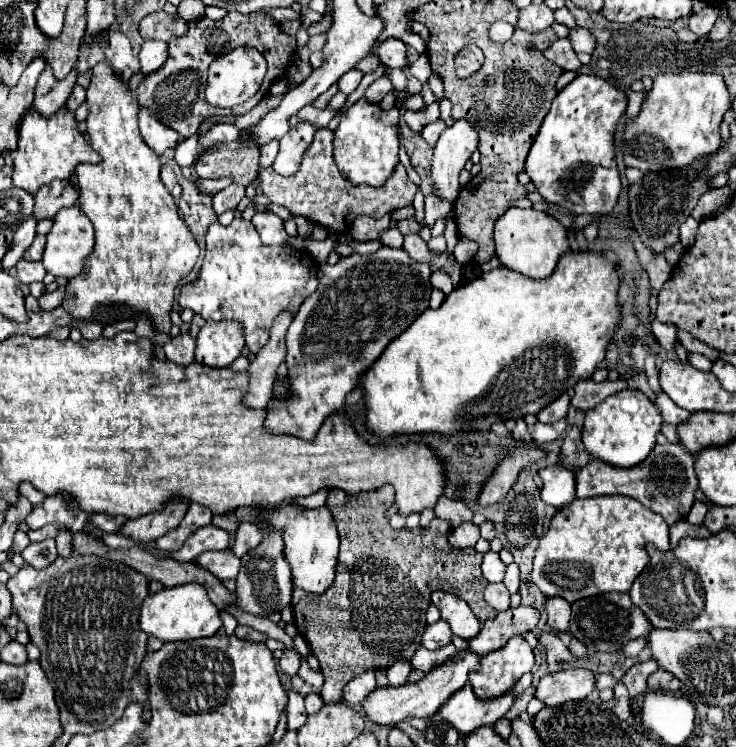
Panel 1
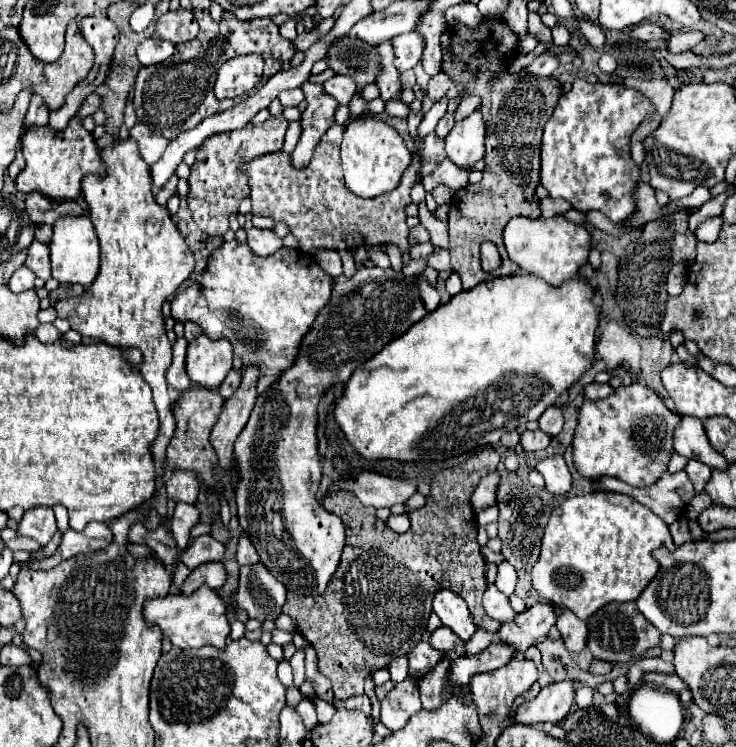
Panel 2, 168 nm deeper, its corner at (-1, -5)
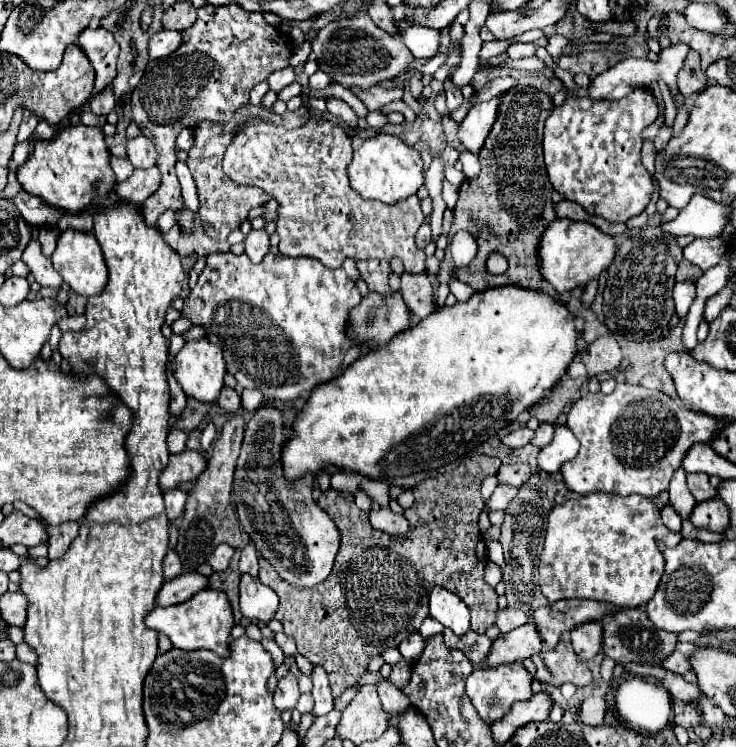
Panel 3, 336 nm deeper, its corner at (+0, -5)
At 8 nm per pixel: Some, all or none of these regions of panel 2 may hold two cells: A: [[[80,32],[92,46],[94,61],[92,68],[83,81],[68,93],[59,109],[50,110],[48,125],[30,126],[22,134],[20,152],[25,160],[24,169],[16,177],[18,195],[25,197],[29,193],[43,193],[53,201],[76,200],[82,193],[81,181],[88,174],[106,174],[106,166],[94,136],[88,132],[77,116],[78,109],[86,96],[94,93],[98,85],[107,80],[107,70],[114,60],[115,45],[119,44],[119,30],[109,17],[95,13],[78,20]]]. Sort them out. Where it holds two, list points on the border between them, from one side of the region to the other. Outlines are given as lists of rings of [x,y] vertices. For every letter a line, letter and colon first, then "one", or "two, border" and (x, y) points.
A: two, border (76, 116), (60, 129), (48, 125)

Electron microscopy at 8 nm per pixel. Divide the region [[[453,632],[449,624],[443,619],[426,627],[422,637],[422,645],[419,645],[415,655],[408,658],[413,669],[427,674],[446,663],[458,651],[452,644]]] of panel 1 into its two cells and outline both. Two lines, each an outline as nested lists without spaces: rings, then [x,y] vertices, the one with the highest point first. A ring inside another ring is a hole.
[[[443,619],[426,627],[422,637],[422,646],[427,650],[437,650],[452,643],[453,632]]]
[[[446,644],[445,647],[437,650],[427,650],[422,645],[419,645],[415,655],[408,658],[408,662],[413,669],[420,670],[421,673],[427,674],[439,667],[440,664],[446,663],[458,651],[458,648],[451,644]]]

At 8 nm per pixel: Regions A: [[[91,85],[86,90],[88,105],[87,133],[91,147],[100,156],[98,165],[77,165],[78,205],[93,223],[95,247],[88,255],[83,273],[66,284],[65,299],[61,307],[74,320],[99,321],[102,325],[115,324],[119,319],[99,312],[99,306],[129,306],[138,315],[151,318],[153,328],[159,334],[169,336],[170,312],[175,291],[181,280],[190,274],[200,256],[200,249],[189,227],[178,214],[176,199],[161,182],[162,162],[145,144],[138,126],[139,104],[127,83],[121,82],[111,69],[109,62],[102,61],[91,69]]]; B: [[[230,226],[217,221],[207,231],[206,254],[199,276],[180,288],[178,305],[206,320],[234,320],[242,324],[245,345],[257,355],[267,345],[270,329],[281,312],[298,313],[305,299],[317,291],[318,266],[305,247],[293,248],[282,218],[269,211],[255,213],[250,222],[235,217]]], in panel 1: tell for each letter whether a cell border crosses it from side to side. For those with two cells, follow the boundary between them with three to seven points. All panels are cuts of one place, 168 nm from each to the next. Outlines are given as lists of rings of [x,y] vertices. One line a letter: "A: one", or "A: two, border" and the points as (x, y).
A: one
B: two, border (249, 223), (254, 227), (259, 238), (266, 244), (290, 242)

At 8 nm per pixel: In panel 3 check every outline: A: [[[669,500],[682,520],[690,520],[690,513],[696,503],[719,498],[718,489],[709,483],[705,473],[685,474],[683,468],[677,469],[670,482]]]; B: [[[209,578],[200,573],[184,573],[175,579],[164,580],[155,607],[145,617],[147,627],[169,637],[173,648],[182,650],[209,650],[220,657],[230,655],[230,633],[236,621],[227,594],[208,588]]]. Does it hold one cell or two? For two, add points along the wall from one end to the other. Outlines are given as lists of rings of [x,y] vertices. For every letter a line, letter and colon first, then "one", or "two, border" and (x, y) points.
A: two, border (686, 474), (686, 487), (696, 502)
B: two, border (207, 588), (201, 588), (183, 602), (167, 606), (155, 606)

